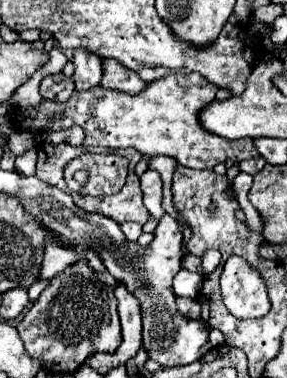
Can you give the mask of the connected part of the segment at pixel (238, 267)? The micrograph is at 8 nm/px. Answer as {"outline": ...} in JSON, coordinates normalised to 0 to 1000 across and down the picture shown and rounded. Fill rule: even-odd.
{"outline":[[[798,680],[770,722],[777,802],[819,839],[916,839],[944,807],[916,738],[840,680]]]}

